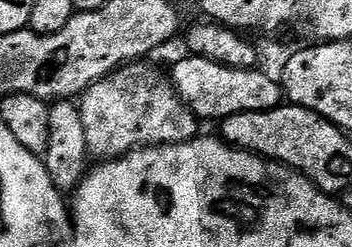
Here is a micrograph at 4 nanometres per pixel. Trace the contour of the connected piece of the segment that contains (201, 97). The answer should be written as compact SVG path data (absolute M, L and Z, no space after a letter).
M190 54L184 55L184 60L179 60L169 71L171 85L175 92L187 104L187 109L200 121L216 120L222 122L229 119L233 114L242 112L268 112L274 108L280 107L284 103L283 86L278 79L275 80L267 72L259 72L258 67L249 70L233 70L229 66L221 66L217 62L209 62L209 58L197 58Z

